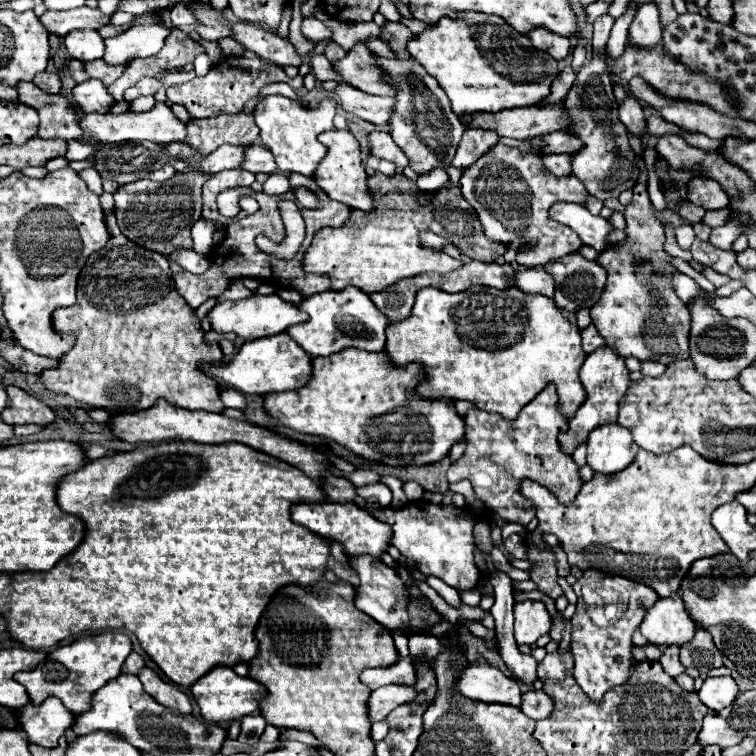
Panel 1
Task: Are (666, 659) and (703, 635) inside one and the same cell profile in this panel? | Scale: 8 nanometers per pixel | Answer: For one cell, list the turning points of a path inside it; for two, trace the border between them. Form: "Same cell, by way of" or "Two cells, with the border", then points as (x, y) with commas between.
Two cells, with the border (680, 647), (680, 661), (683, 663), (683, 666), (695, 668)

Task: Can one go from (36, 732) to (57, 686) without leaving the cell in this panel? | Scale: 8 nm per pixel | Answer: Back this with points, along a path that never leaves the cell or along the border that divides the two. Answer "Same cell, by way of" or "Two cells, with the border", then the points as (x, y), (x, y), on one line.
Two cells, with the border (30, 701), (34, 701), (35, 704), (39, 705), (49, 696), (54, 696), (61, 700), (63, 706), (75, 716)

